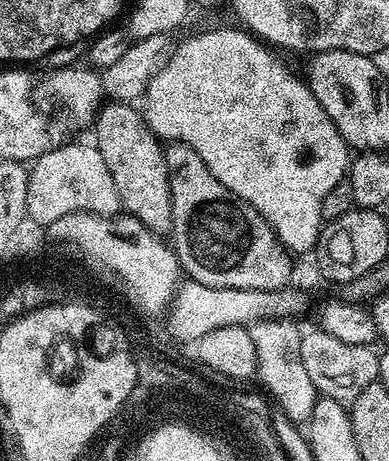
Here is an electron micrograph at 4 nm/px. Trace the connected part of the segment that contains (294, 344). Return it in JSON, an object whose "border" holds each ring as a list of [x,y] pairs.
{"border":[[[267,318],[251,322],[247,326],[250,332],[250,340],[254,340],[254,352],[256,353],[256,372],[255,377],[260,378],[262,385],[268,389],[268,394],[273,398],[275,405],[285,413],[289,419],[297,424],[307,423],[310,412],[314,412],[314,404],[318,397],[314,383],[310,380],[306,372],[306,364],[302,364],[302,333],[301,327],[296,327],[297,323],[291,318]]]}

